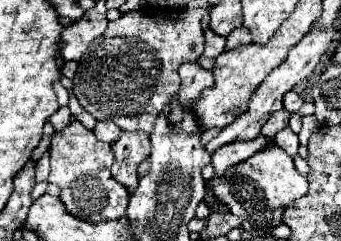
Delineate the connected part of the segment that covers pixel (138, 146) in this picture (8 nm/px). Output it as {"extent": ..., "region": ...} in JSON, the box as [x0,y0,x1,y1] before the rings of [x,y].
{"extent":[112,132,150,192],"region":[[[122,132],[122,136],[112,144],[112,152],[114,152],[112,176],[120,184],[124,184],[128,192],[132,192],[134,186],[138,184],[136,168],[150,154],[148,134],[146,132]]]}

